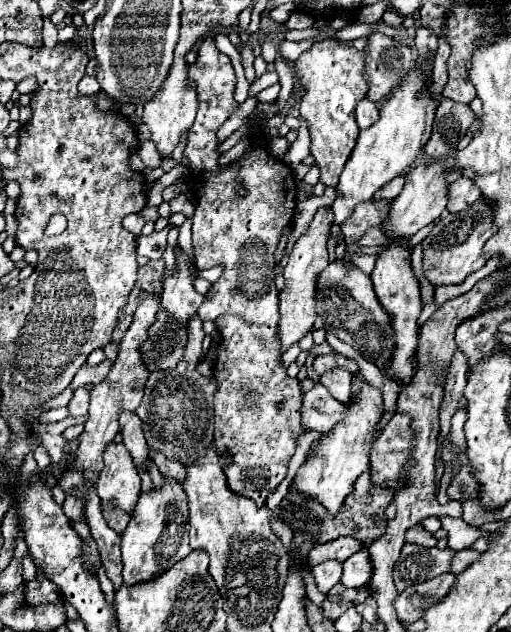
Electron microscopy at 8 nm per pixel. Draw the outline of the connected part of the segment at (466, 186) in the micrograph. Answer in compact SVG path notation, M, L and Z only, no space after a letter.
M458 178L456 182L450 184L450 202L448 202L448 212L460 212L466 210L472 202L480 198L480 190L474 186L472 180L468 178Z

